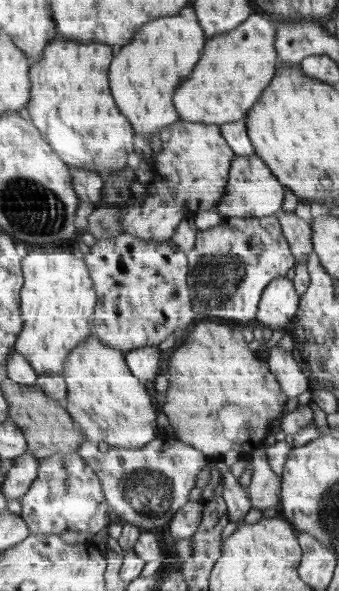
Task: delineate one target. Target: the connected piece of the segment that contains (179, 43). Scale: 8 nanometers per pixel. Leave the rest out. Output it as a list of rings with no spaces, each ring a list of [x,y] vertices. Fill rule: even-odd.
[[[184,16],[162,18],[144,26],[132,44],[122,46],[110,64],[110,90],[121,114],[129,119],[134,133],[143,142],[142,156],[152,165],[157,160],[151,148],[152,136],[181,121],[174,98],[180,84],[188,81],[202,58],[209,38],[201,23]]]

